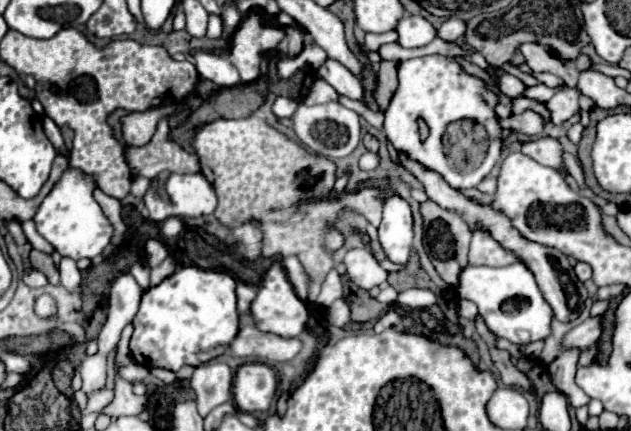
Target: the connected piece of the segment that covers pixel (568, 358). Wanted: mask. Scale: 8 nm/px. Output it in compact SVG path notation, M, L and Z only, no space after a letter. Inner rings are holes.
M564 349L550 365L550 377L552 383L556 385L558 391L562 391L572 407L582 407L590 401L590 397L576 385L574 375L578 369L578 357L580 357L580 349Z

